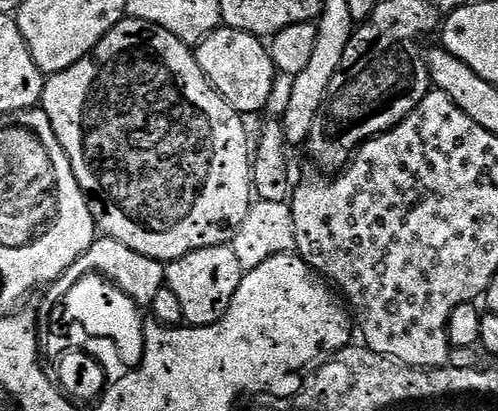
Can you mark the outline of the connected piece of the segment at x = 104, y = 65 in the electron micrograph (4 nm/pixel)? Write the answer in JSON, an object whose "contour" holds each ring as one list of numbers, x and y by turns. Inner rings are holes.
{"contour":[[124,17,122,22,116,24,99,41,93,52,77,60,77,64,65,68,65,72,52,74,44,81,41,109,45,116,49,116,51,130,57,136,63,151,69,156,69,164,77,176,77,184,87,195,91,215,94,216,98,233,102,237,121,240,121,244,133,248,133,252,141,252,141,256,149,256,164,264,189,252,197,252,201,248,226,246,233,242,253,203,253,150,251,146,247,147,247,130,243,127,245,118,215,91,205,72,201,72,199,62,195,58,195,50,177,36,173,36,173,32,160,26,152,26,140,18]]}

